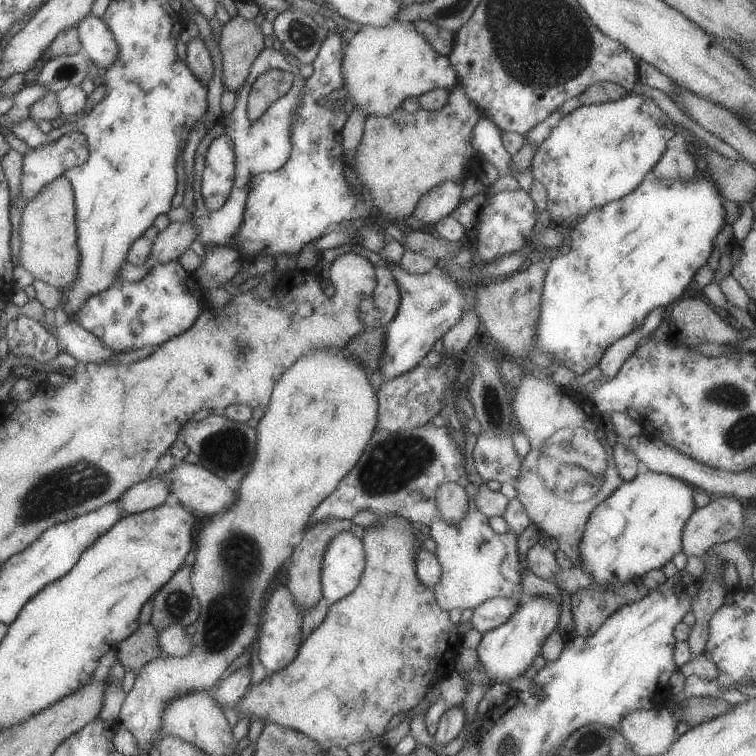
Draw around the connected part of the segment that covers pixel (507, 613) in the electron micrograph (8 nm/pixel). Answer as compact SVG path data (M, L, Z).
M496 597L479 604L472 614L473 628L485 633L502 626L516 611L519 602L508 597Z

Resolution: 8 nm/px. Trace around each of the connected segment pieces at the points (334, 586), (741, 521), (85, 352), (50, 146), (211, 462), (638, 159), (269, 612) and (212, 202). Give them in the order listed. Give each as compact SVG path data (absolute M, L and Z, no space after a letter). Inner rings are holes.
M351 531L334 536L323 558L323 597L332 604L354 592L366 568L365 562L363 542Z
M732 495L713 496L705 507L696 509L683 528L682 551L688 557L703 557L714 546L729 540L743 539L747 541L747 548L752 549L753 534L745 523L744 503L738 497Z
M55 309L54 336L61 350L84 363L110 363L118 352L106 347L88 329L82 328L76 320L69 319L64 309Z
M73 132L62 135L58 140L30 149L23 155L23 173L21 178L21 196L25 202L33 199L43 186L65 174L68 169L83 165L89 159L89 144L87 138L80 133Z
M208 415L204 420L190 419L179 430L182 440L199 458L199 463L222 480L238 484L248 474L257 445L256 429L248 423L237 423L224 415Z
M631 92L624 98L617 101L600 103L597 105L582 105L573 112L565 115L559 124L552 128L550 135L542 144L536 148L533 156L531 171L533 172L533 180L541 182L547 190L547 210L550 214L550 220L553 226L562 224L569 219L580 219L585 214L588 214L593 208L600 208L609 202L618 200L620 197L631 193L643 180L644 177L653 170L653 168L661 160L661 156L666 152L668 140L675 135L675 124L672 120L654 103L654 100L645 95L635 95Z
M278 586L272 592L270 599L266 600L256 642L260 646L259 659L268 674L286 668L296 658L300 643L303 642L303 618L304 614L299 604L293 599L290 589L286 586Z
M221 136L209 146L201 184L206 206L211 211L226 204L234 181L234 147L227 136Z

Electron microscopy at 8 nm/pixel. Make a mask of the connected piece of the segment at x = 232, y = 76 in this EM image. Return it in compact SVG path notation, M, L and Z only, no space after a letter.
M236 15L222 28L219 43L223 55L222 81L226 89L238 92L251 73L254 59L267 45L266 37L254 20Z

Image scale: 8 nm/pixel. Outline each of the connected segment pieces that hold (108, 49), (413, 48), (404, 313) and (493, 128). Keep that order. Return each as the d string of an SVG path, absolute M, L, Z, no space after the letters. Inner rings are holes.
M90 13L77 24L77 31L83 52L101 72L109 69L119 55L119 48L104 19Z
M393 20L383 27L364 25L348 42L342 63L345 98L367 117L387 117L408 97L458 85L458 75L447 56L437 53L412 24Z
M388 262L398 283L401 303L396 318L384 328L385 348L379 362L380 374L387 381L416 368L426 359L434 342L458 322L470 300L466 287L457 283L446 274L435 276L406 272L398 263Z
M480 117L471 134L471 145L476 154L491 162L500 176L511 174L511 155L502 145L501 130L488 117Z

